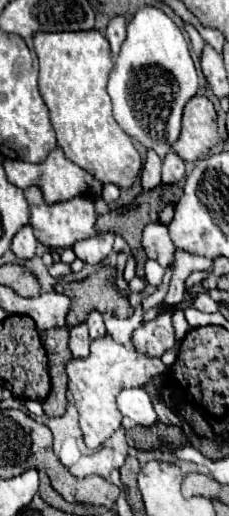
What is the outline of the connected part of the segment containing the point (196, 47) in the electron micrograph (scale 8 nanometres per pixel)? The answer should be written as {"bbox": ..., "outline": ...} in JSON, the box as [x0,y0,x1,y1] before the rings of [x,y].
{"bbox":[185,26,205,58],"outline":[[[185,26],[185,30],[187,30],[187,34],[189,34],[189,38],[191,38],[191,46],[193,46],[193,52],[197,54],[197,58],[201,58],[203,56],[203,46],[205,46],[205,40],[201,38],[201,34],[193,28],[193,26]]]}

